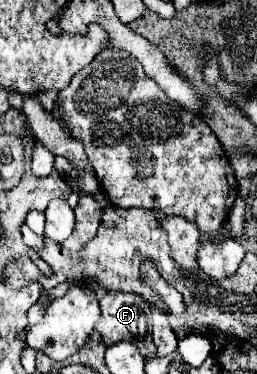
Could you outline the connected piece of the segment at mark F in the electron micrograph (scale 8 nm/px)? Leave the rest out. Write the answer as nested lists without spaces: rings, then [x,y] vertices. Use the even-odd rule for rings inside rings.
[[[107,293],[101,301],[101,321],[97,323],[95,331],[103,337],[105,345],[113,345],[117,341],[131,341],[137,345],[141,355],[153,357],[155,355],[155,343],[151,337],[151,307],[149,303],[135,293]]]

